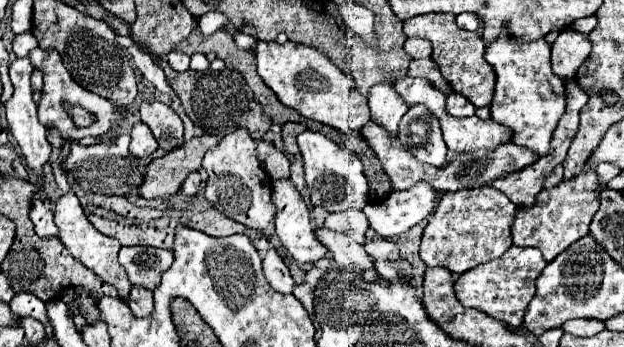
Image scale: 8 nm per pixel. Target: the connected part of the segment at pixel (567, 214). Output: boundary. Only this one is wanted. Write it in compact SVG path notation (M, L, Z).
M583 170L577 178L569 182L561 182L561 186L555 186L553 190L541 190L537 194L537 206L533 210L517 210L515 222L513 222L513 244L515 246L533 246L541 250L543 258L547 262L555 260L571 242L577 242L589 232L591 218L599 210L599 196L601 196L601 184L595 170Z

